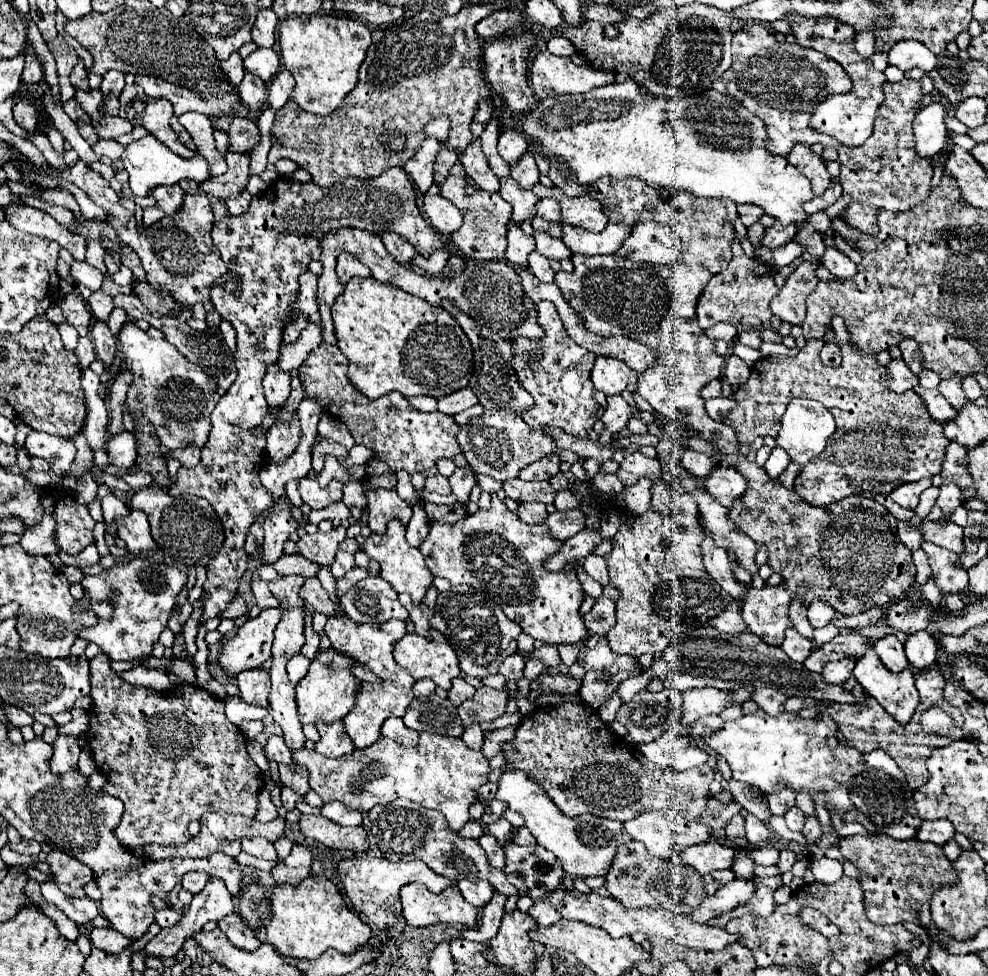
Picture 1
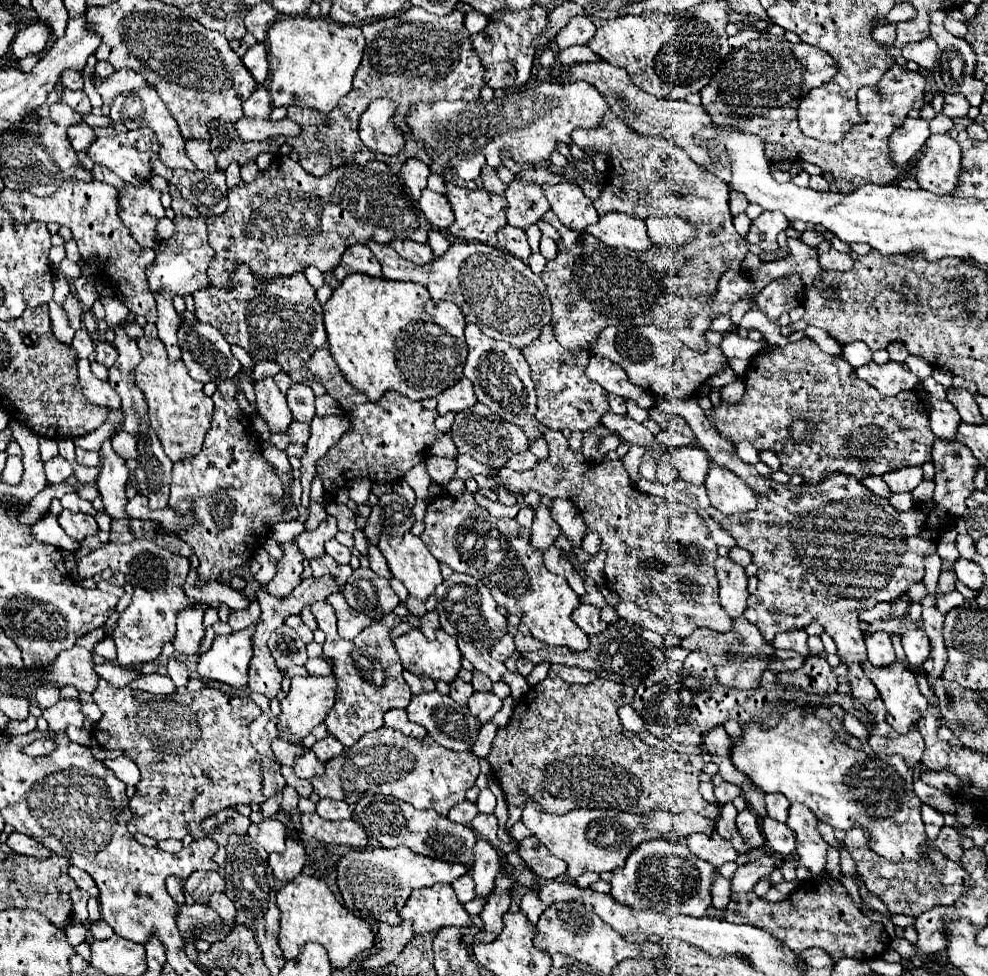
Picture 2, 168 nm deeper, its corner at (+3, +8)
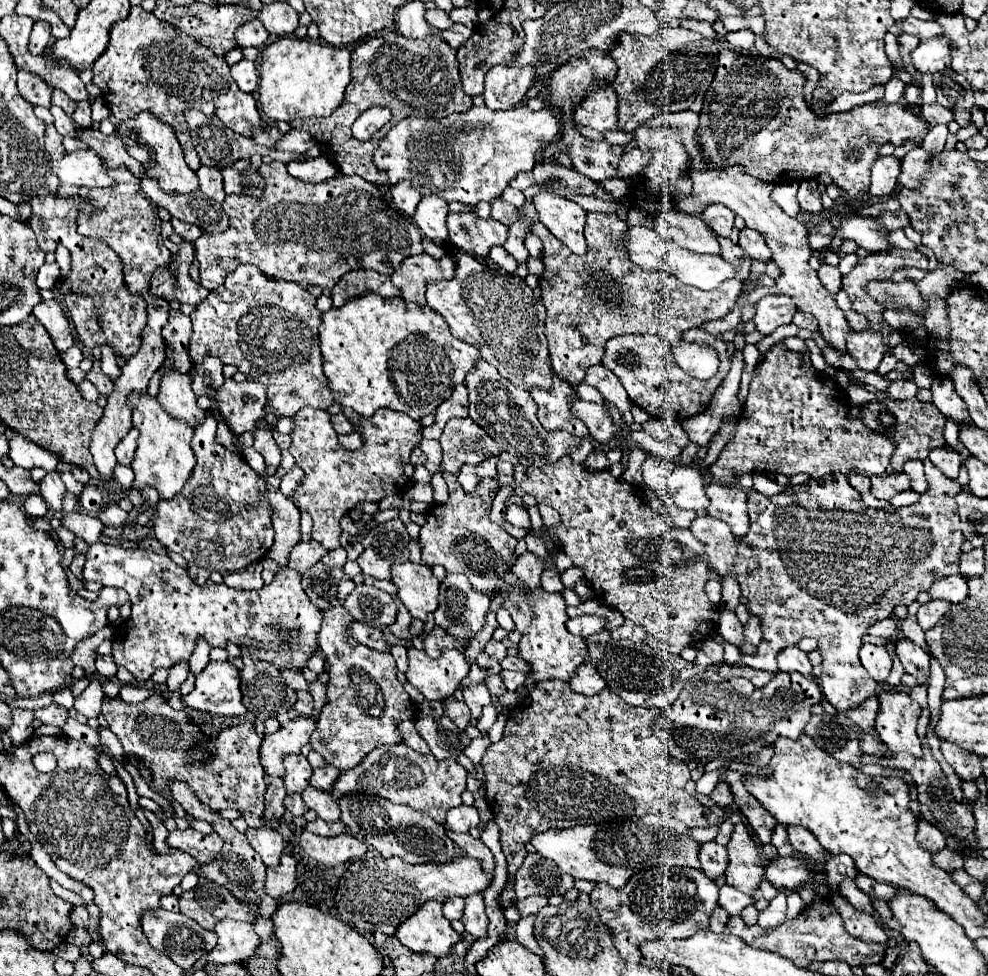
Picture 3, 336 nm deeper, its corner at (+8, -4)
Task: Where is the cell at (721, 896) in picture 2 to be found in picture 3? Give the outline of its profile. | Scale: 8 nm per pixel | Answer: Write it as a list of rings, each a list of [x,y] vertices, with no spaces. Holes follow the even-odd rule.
[[[716,907],[712,913],[712,919],[710,919],[710,929],[714,933],[724,933],[726,925],[728,925],[728,913],[722,907]]]

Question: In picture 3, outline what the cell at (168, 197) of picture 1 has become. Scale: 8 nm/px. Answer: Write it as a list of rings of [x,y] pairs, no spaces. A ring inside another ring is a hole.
[[[172,219],[170,223],[172,223],[172,227],[174,227],[174,233],[176,233],[176,235],[180,235],[184,241],[194,243],[194,241],[196,241],[196,239],[202,235],[202,229],[200,229],[198,225],[182,223],[182,221],[178,221],[178,219]]]

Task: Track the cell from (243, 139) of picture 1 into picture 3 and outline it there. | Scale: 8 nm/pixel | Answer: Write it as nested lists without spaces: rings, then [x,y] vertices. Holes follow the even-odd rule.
[[[292,129],[290,133],[282,135],[282,141],[278,141],[276,149],[286,149],[294,153],[308,153],[316,145],[314,137],[310,137],[308,131],[304,129]]]

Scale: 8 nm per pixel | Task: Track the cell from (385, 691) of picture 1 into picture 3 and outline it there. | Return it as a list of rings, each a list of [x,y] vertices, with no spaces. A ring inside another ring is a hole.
[[[333,607],[324,611],[322,621],[322,633],[318,637],[320,649],[328,657],[330,665],[330,683],[328,683],[328,703],[318,715],[318,727],[310,737],[310,745],[316,753],[320,753],[330,765],[334,765],[340,771],[354,769],[362,763],[362,759],[378,745],[394,745],[402,743],[402,735],[398,731],[398,723],[406,719],[416,719],[416,705],[410,701],[408,693],[404,691],[404,685],[396,677],[396,663],[394,657],[388,653],[378,653],[376,649],[370,649],[362,643],[358,643],[354,637],[346,633],[346,627],[352,623],[352,615],[344,607]]]

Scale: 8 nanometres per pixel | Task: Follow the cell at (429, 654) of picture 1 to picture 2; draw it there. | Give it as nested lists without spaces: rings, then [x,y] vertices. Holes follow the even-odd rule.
[[[411,629],[395,639],[395,647],[403,669],[451,683],[461,671],[461,653],[449,633],[439,629],[435,635],[435,641],[429,641],[419,629]]]

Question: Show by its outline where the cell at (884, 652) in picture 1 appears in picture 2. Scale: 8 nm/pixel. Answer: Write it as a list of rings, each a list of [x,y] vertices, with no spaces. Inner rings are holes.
[[[873,633],[871,637],[865,639],[867,643],[867,655],[869,661],[877,667],[885,667],[897,661],[893,643],[891,643],[891,635],[889,633]]]

